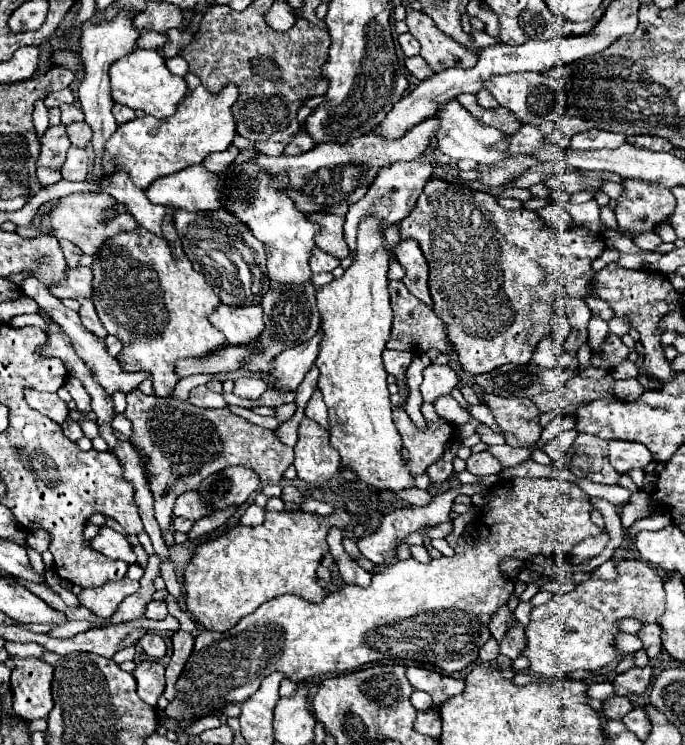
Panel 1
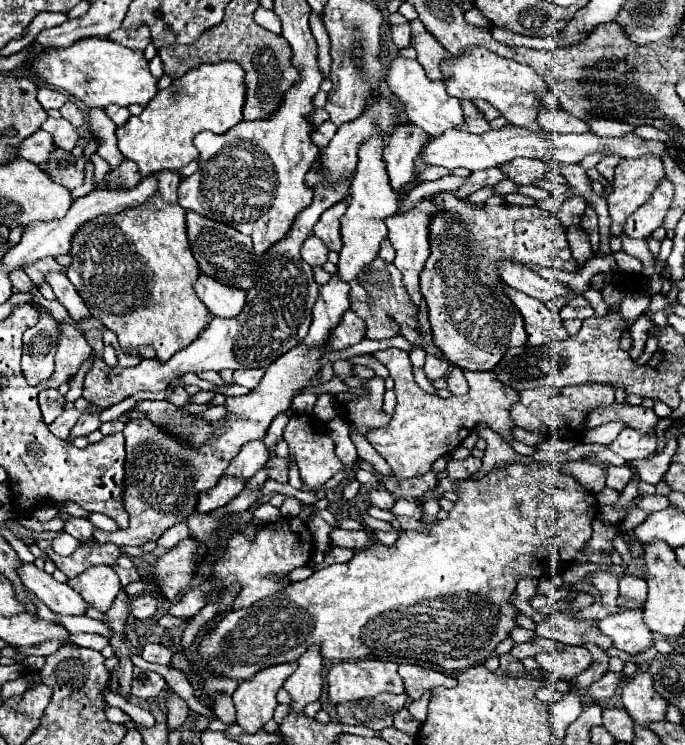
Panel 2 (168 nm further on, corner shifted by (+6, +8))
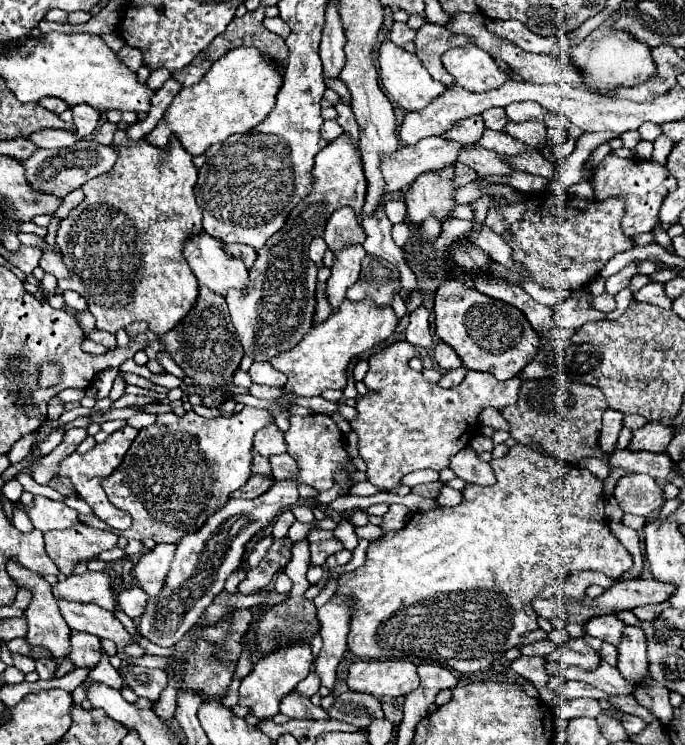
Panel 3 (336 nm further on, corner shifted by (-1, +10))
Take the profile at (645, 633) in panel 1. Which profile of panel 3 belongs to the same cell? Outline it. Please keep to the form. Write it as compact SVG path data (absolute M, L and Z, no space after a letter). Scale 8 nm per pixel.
M605 614L605 616L595 616L591 620L587 620L585 624L585 632L593 638L611 642L611 644L619 644L619 636L623 632L625 624L615 616L615 614Z

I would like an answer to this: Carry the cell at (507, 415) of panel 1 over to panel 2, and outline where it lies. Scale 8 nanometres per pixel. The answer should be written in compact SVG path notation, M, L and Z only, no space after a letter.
M386 348L374 352L374 356L390 372L394 380L394 394L398 404L390 424L380 430L370 430L366 438L374 446L374 450L390 464L392 472L398 478L412 478L426 474L432 468L432 464L440 456L450 454L474 430L478 422L486 422L494 432L502 436L504 442L512 440L512 428L516 424L510 418L510 410L520 400L520 394L496 382L496 378L492 378L490 372L468 372L468 384L470 384L468 394L450 396L444 400L440 396L426 394L414 382L408 352L398 348Z

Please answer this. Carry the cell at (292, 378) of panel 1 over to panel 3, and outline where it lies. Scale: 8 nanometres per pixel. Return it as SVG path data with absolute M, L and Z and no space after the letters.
M361 244L345 246L343 250L335 252L335 264L331 268L331 278L327 280L327 298L333 310L337 310L337 306L343 302L347 288L359 280L361 260L365 258L365 254L367 252Z

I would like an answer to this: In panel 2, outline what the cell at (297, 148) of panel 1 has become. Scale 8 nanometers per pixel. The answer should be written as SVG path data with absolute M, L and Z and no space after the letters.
M326 120L324 124L316 126L316 130L312 132L312 142L314 142L316 146L324 148L324 146L328 146L328 142L332 140L334 132L336 132L336 126L334 126L330 120Z

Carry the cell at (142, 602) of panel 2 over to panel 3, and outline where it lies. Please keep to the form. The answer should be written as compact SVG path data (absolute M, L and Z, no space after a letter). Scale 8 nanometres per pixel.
M131 586L131 588L125 588L119 592L117 600L119 600L119 608L129 616L129 618L139 618L143 614L143 608L147 604L147 594L137 588L137 586Z

